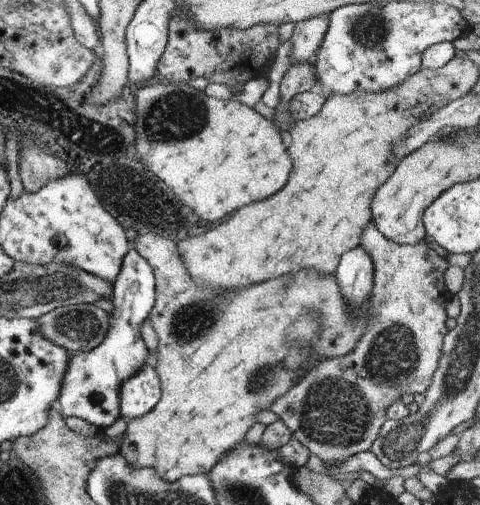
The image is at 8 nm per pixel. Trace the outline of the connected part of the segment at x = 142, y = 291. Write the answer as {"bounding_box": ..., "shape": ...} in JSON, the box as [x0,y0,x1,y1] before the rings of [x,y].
{"bounding_box":[57,246,156,430],"shape":[[[131,246],[113,283],[111,301],[115,308],[108,312],[109,330],[105,332],[103,342],[91,352],[80,352],[69,358],[67,374],[63,378],[63,390],[59,391],[57,398],[65,418],[77,416],[101,430],[122,418],[119,388],[127,378],[135,376],[145,364],[152,361],[139,327],[148,318],[156,298],[156,280],[152,266]]]}

